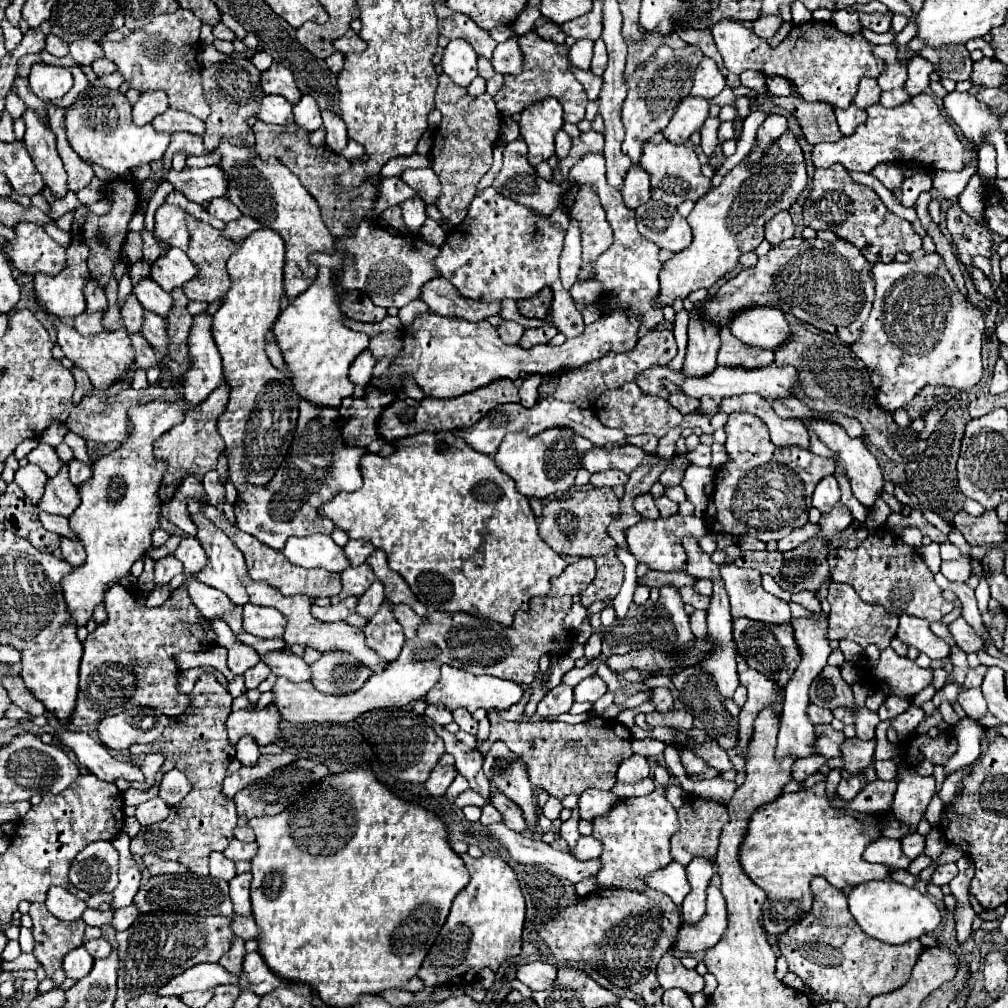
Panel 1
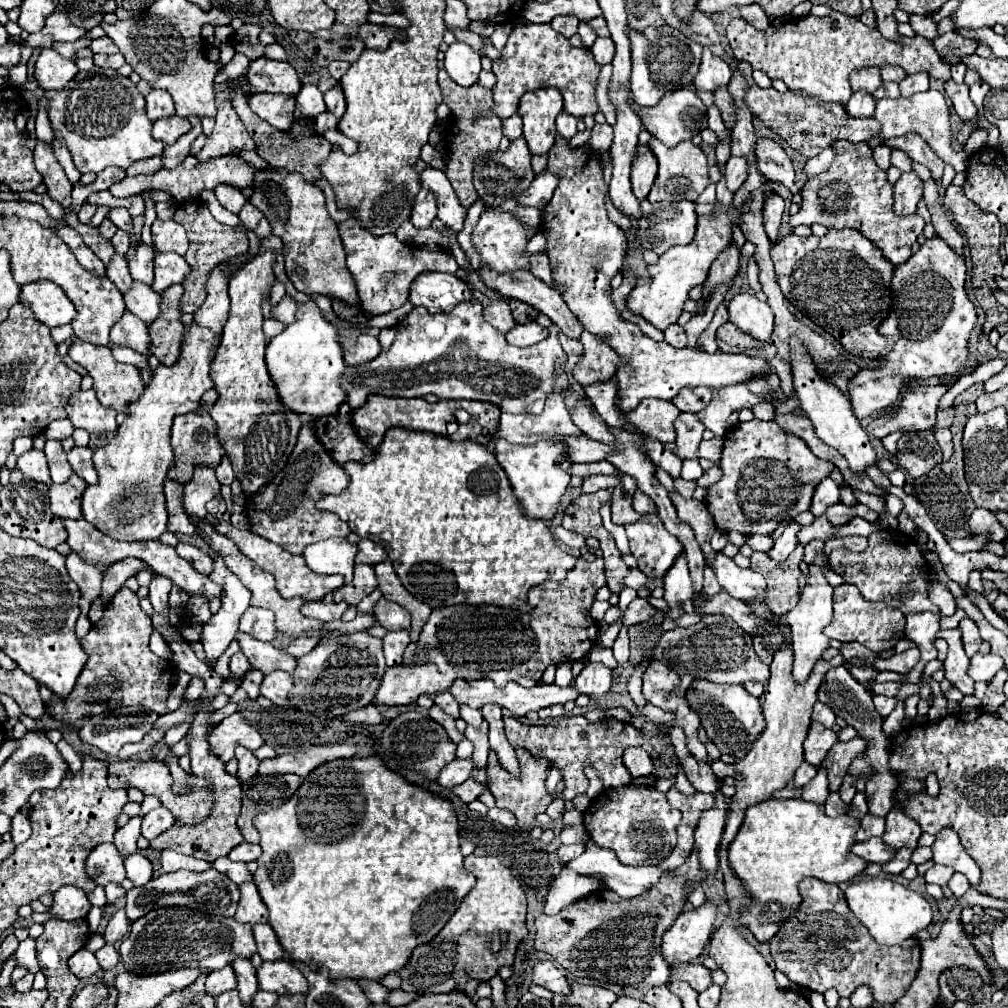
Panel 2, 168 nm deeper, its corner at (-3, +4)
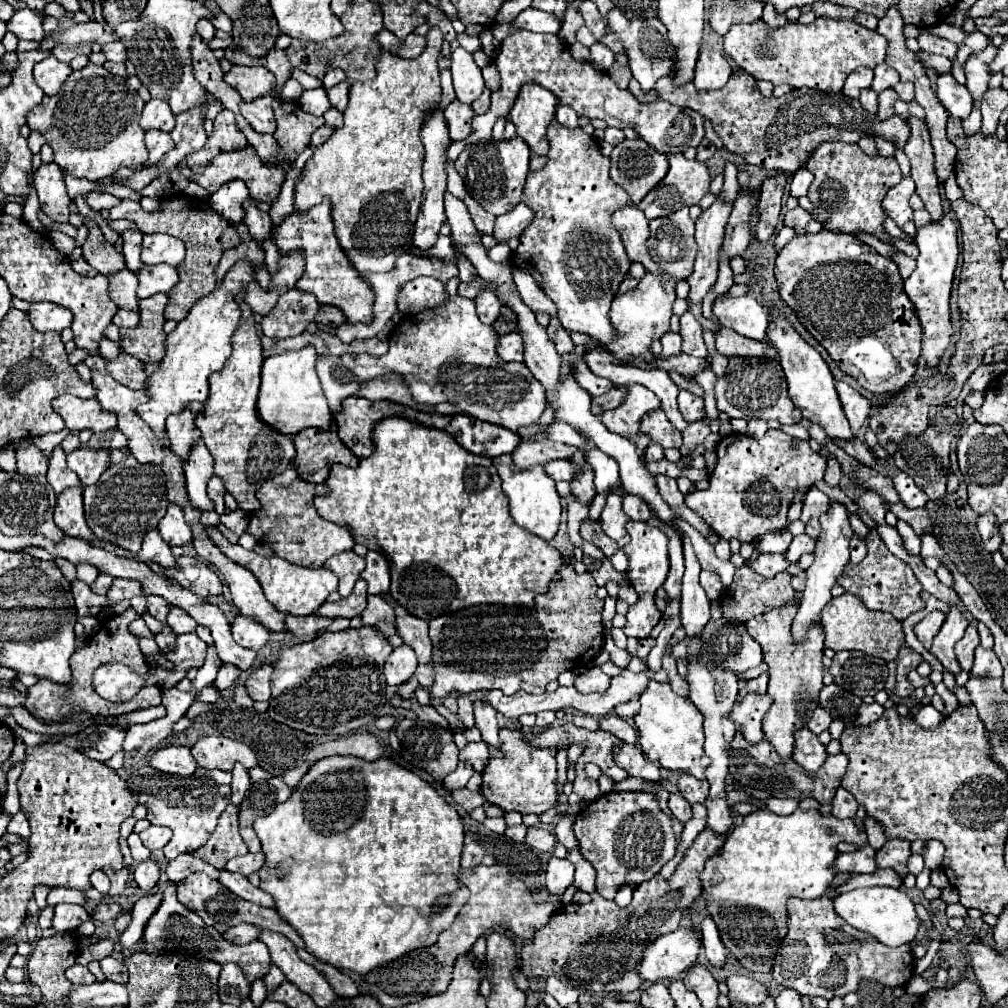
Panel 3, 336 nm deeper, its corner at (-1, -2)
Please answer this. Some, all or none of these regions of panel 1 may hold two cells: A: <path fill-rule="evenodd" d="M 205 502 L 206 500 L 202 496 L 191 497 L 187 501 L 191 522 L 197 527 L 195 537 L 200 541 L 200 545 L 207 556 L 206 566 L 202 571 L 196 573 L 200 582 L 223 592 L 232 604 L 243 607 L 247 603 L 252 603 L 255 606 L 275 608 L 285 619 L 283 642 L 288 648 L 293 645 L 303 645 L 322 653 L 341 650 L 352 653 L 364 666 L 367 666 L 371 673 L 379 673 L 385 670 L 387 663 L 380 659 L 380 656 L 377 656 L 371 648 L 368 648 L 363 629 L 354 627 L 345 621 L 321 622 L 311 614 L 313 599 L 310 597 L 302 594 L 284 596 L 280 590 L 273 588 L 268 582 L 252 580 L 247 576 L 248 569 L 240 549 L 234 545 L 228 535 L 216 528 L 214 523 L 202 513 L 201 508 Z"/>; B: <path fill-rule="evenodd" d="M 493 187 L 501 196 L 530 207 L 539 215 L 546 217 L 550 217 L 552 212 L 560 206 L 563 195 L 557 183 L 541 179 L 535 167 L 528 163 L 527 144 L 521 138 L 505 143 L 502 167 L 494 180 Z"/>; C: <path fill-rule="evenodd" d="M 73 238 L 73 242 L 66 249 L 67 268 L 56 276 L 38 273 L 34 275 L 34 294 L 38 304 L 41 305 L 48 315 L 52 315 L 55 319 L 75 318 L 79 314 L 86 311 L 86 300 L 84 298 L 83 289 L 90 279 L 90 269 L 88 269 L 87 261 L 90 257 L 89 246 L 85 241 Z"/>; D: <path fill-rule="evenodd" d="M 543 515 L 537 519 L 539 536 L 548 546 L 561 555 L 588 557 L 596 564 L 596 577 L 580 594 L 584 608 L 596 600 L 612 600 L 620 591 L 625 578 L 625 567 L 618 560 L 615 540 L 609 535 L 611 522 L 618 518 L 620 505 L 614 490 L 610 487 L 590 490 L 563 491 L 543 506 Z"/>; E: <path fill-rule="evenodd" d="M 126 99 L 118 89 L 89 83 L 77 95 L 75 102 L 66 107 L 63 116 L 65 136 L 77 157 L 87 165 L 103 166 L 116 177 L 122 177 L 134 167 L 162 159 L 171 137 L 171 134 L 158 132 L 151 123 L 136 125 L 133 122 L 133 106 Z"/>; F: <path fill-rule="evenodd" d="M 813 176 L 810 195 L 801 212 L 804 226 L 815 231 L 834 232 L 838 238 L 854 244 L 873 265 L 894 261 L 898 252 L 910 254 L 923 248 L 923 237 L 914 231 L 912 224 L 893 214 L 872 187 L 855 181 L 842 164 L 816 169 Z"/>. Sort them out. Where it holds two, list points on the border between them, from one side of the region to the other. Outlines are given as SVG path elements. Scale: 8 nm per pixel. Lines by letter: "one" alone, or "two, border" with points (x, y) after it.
A: two, border (246, 576), (243, 576), (240, 580), (249, 602)
B: one
C: one
D: one
E: one
F: one

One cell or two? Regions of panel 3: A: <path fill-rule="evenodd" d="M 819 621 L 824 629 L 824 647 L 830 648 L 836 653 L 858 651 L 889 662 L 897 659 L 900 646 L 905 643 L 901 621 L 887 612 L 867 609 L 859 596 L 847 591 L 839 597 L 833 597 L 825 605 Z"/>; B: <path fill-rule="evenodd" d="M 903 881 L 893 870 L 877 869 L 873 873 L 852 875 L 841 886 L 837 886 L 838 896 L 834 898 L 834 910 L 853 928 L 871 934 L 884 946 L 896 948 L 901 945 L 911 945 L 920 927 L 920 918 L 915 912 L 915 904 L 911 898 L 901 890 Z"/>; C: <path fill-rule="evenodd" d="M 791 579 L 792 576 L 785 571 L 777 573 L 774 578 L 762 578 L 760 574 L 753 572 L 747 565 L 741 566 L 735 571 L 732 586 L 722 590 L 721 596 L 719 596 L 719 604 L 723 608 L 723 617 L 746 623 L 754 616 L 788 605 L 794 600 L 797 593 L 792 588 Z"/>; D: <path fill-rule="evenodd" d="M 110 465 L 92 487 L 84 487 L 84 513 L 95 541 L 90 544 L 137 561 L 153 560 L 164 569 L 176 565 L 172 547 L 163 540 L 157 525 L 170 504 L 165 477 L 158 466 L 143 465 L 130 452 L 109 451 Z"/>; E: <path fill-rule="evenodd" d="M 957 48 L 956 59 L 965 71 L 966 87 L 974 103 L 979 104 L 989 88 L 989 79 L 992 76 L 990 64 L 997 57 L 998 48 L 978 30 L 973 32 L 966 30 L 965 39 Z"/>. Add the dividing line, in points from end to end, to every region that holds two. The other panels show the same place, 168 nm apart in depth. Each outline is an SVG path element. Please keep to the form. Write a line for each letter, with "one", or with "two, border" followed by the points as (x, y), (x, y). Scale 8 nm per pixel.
A: one
B: two, border (899, 888), (872, 885), (857, 887), (838, 894)
C: one
D: two, border (156, 528), (152, 528), (144, 536), (140, 549), (135, 552), (96, 539)
E: two, border (989, 41), (983, 49), (977, 53), (972, 53), (965, 60), (962, 67)

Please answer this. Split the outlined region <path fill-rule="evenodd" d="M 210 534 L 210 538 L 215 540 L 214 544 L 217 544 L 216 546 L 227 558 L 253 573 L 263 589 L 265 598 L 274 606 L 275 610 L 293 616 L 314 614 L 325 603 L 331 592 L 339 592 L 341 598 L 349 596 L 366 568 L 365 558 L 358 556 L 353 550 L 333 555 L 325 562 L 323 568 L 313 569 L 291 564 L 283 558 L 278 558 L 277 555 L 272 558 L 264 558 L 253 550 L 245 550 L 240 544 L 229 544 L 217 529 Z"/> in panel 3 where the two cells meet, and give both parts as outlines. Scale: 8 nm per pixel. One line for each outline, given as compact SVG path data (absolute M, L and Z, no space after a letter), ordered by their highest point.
M215 529L210 533L214 544L236 564L253 573L257 578L263 594L269 603L274 606L278 612L284 612L293 616L310 616L327 600L327 597L338 588L338 578L327 568L307 568L291 564L283 558L274 555L272 558L264 558L256 554L253 550L245 550L240 544L229 544L223 535Z
M353 550L333 555L324 564L338 578L338 588L341 598L351 594L355 583L360 579L361 573L366 568L365 558L358 556Z

